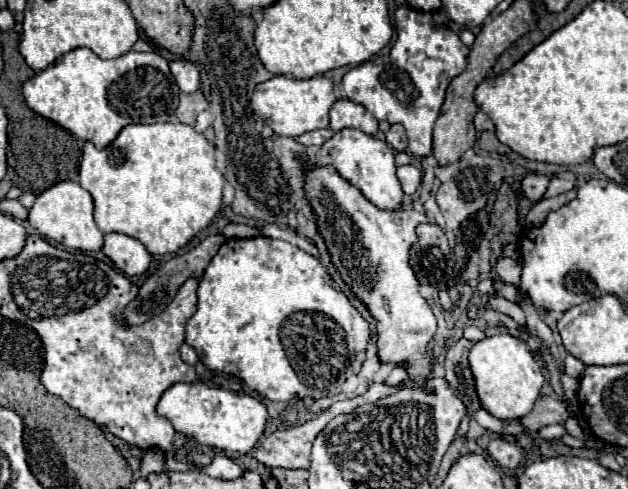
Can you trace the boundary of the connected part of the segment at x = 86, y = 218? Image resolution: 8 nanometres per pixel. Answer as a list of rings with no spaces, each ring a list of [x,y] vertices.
[[[60,181],[38,195],[34,207],[30,209],[28,223],[44,237],[80,251],[100,251],[104,235],[94,221],[94,201],[86,189],[74,181]]]

